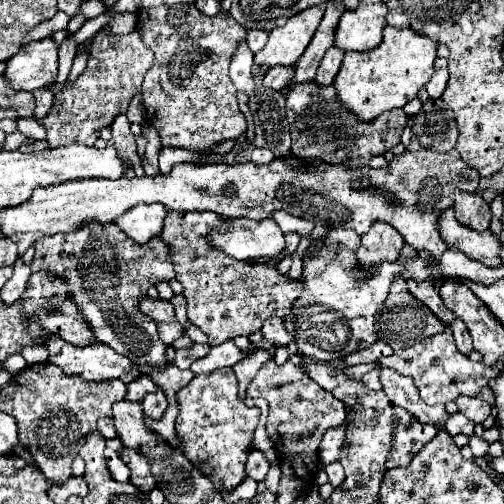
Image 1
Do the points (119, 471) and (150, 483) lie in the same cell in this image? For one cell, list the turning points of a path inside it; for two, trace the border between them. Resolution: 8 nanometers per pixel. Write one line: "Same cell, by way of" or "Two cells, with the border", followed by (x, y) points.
Two cells, with the border (118, 451), (121, 460), (123, 460), (123, 462), (127, 464), (129, 470), (131, 471), (129, 485)

